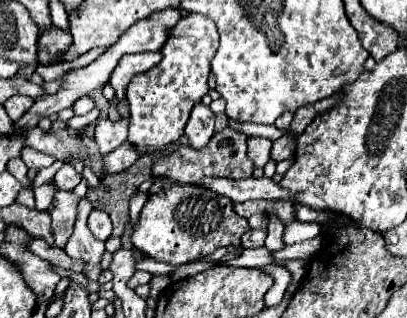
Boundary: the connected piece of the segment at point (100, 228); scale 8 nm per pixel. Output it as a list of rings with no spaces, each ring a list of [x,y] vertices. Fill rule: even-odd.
[[[97,208],[91,212],[87,226],[89,226],[89,230],[93,232],[93,236],[95,236],[97,240],[101,240],[101,242],[107,242],[107,238],[109,238],[111,232],[113,232],[113,224],[111,224],[109,214],[107,214],[105,210],[97,210]]]

